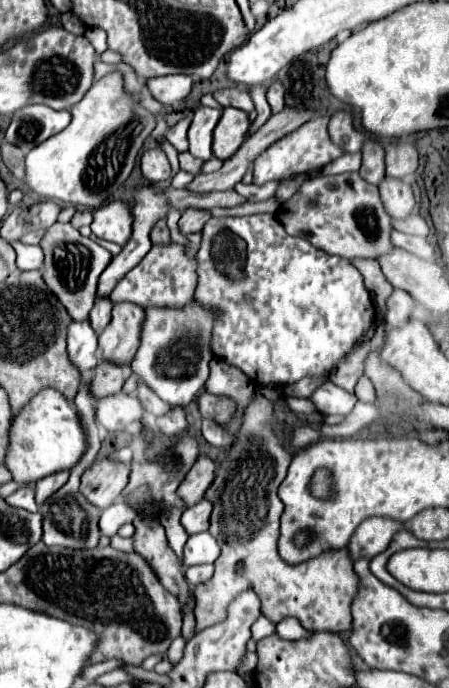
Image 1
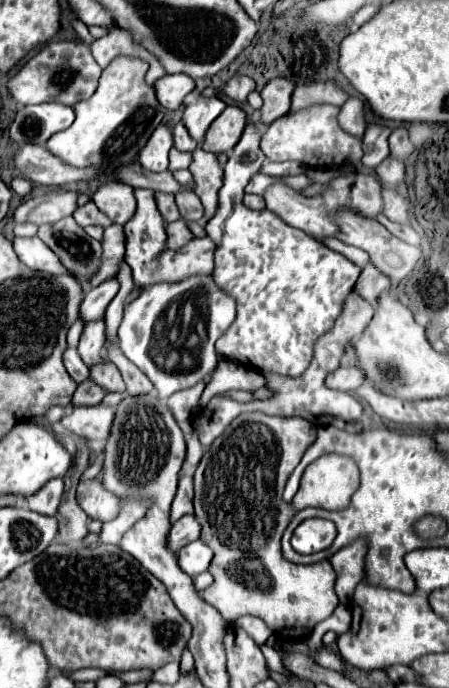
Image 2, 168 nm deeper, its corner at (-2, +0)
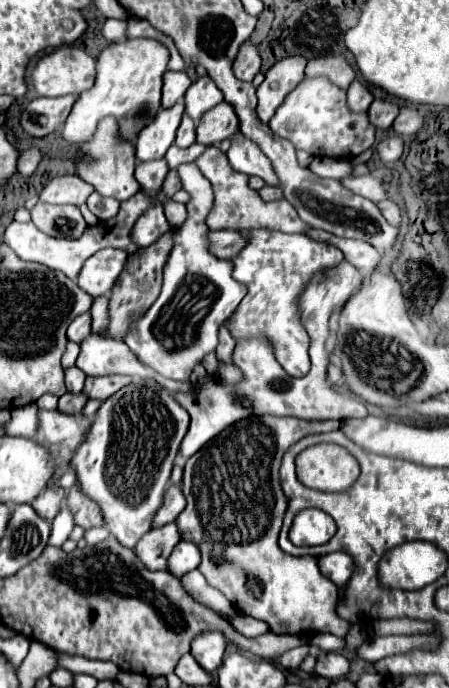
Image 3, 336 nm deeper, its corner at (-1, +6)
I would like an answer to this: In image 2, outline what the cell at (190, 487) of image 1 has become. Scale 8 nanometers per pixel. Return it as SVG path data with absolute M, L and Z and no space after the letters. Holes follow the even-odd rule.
M191 475L179 477L177 495L171 503L171 523L175 523L187 513L193 513L193 477Z

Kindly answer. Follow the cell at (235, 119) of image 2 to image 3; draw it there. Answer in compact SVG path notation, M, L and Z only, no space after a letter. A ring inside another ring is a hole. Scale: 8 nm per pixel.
M228 103L216 105L216 109L208 109L204 113L204 121L200 121L196 129L196 141L202 145L218 145L220 141L232 137L238 131L238 117Z

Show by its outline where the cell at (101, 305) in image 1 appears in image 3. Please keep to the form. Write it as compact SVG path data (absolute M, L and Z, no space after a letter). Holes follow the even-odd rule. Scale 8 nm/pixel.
M90 335L80 345L80 355L76 367L90 377L102 375L132 375L136 379L156 379L156 371L148 369L122 341L102 339L100 335Z

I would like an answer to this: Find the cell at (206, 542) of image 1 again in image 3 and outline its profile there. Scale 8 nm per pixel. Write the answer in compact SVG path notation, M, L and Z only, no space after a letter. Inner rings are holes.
M180 541L180 545L176 545L174 553L168 559L168 573L172 573L174 577L182 577L188 571L196 569L200 565L200 551L194 543L188 541Z

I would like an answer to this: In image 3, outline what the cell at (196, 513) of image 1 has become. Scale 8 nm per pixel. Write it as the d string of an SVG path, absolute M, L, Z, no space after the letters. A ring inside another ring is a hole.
M176 523L164 525L160 529L152 529L148 531L136 545L134 545L134 553L136 557L142 561L142 565L146 569L158 571L158 569L166 569L166 561L168 555L172 553L174 545L180 541L180 533Z

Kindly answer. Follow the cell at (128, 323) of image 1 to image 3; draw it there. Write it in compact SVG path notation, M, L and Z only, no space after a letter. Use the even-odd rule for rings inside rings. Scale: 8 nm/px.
M106 375L106 377L86 377L86 385L84 385L84 395L88 399L98 399L98 401L106 401L110 395L114 395L118 389L122 389L124 385L132 383L132 377L124 377L124 375Z

